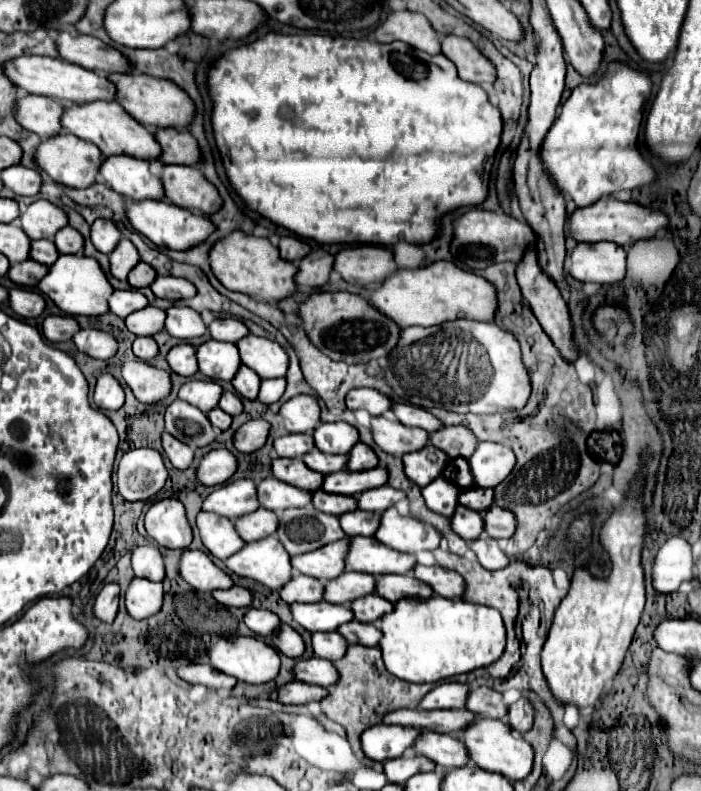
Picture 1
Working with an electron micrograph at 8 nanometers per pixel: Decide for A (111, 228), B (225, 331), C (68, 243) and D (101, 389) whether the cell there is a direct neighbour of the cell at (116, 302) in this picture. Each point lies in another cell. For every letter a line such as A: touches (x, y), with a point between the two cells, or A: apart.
A: apart
B: apart
C: apart
D: apart

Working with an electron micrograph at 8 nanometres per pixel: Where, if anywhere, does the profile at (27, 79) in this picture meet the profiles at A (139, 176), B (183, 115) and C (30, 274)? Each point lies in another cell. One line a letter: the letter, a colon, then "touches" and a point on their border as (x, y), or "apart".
A: apart
B: touches (114, 85)
C: apart

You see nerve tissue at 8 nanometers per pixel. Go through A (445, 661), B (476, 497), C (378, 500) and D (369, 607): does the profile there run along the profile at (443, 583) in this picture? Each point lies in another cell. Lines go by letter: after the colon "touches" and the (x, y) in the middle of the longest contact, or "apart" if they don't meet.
A: touches (449, 596)
B: apart
C: apart
D: apart

